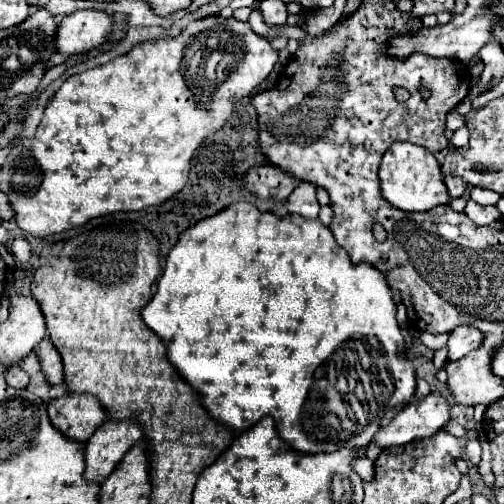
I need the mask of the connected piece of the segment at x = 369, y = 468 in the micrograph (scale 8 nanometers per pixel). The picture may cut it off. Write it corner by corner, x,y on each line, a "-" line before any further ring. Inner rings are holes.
368,457
360,459
360,461
354,465
354,469
356,469
356,473
362,475
362,479
364,479
366,483
374,481
374,463
372,463

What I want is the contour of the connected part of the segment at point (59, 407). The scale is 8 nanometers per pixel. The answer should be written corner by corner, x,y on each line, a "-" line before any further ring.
64,393
48,405
50,421
66,437
88,441
106,419
100,399
90,393

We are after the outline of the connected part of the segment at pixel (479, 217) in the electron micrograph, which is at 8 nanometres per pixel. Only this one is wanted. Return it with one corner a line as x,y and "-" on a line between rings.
468,201
464,213
476,223
476,225
490,225
494,221
500,221
502,219
502,213
498,211
498,207
484,207
484,205
478,205
476,201

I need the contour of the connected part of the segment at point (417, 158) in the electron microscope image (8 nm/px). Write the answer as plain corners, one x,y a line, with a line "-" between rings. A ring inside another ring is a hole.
402,141
392,143
390,149
382,157
378,175
380,175
380,187
382,187
384,199
398,209
428,211
436,205
450,203
450,195
448,195
448,189
444,185
436,157
420,145
402,143

